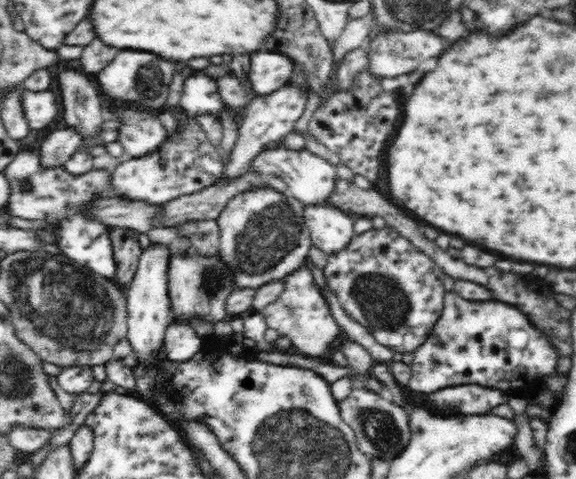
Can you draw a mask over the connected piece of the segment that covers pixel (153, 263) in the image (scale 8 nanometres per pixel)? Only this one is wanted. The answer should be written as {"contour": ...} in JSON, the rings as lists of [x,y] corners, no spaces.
{"contour":[[[153,244],[142,250],[139,264],[131,281],[131,284],[126,288],[127,299],[127,333],[126,339],[130,343],[130,347],[134,349],[136,357],[140,363],[150,365],[152,357],[156,355],[156,351],[162,349],[162,341],[165,338],[165,331],[168,325],[173,321],[173,311],[171,299],[169,298],[168,289],[168,255],[171,248],[163,244]]]}

